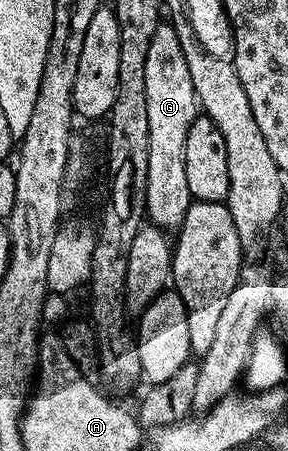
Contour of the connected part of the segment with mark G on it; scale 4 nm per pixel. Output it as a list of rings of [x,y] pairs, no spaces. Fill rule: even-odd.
[[[168,21],[157,24],[155,37],[147,49],[147,201],[148,222],[162,229],[180,228],[187,209],[194,202],[187,189],[185,145],[187,129],[199,114],[197,94],[187,73],[186,44],[181,43],[177,31]]]

